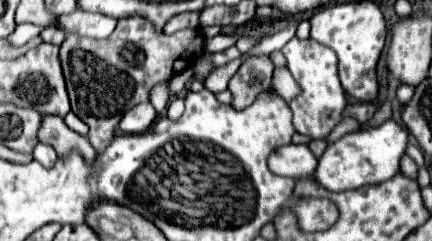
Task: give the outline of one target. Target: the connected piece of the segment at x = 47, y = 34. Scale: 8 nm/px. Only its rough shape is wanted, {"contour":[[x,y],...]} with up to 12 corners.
{"contour":[[44,27],[42,41],[60,45],[64,33],[58,27]]}

